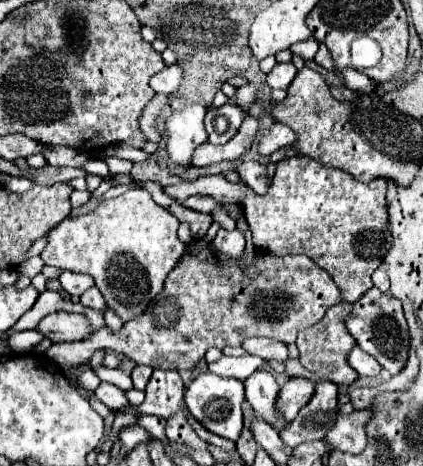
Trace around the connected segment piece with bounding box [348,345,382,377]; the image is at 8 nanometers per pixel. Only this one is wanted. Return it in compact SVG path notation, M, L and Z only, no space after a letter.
M354 345L354 349L350 351L348 363L358 371L358 375L376 377L376 375L380 375L380 371L382 371L380 363L378 363L372 355L368 355L366 351L362 351L358 345Z

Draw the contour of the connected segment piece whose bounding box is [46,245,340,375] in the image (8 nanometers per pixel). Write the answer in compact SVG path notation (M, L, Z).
M208 245L200 255L192 255L184 259L180 265L176 265L170 275L164 281L164 289L152 299L152 303L132 321L126 321L120 331L110 331L108 327L102 327L94 331L94 335L72 341L72 343L52 343L46 351L46 357L64 373L76 375L78 367L88 363L88 359L98 349L112 349L114 353L126 355L136 363L150 365L154 369L194 369L206 355L210 347L224 349L224 347L238 347L248 337L274 337L276 341L282 341L286 345L296 341L296 335L314 323L318 323L326 309L336 305L340 301L340 291L334 283L334 279L318 267L312 259L304 255L286 255L276 257L272 253L256 255L254 263L242 271L240 259L226 259L220 255L212 245Z

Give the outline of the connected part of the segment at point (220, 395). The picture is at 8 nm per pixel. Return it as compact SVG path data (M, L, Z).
M200 373L184 393L188 411L212 433L236 441L242 431L242 403L244 403L244 383L238 379L224 379L218 375Z

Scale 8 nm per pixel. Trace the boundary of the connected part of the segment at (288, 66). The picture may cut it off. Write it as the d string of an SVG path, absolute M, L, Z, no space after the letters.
M278 63L268 75L266 75L266 83L272 89L288 89L292 79L296 75L296 67L292 63Z

